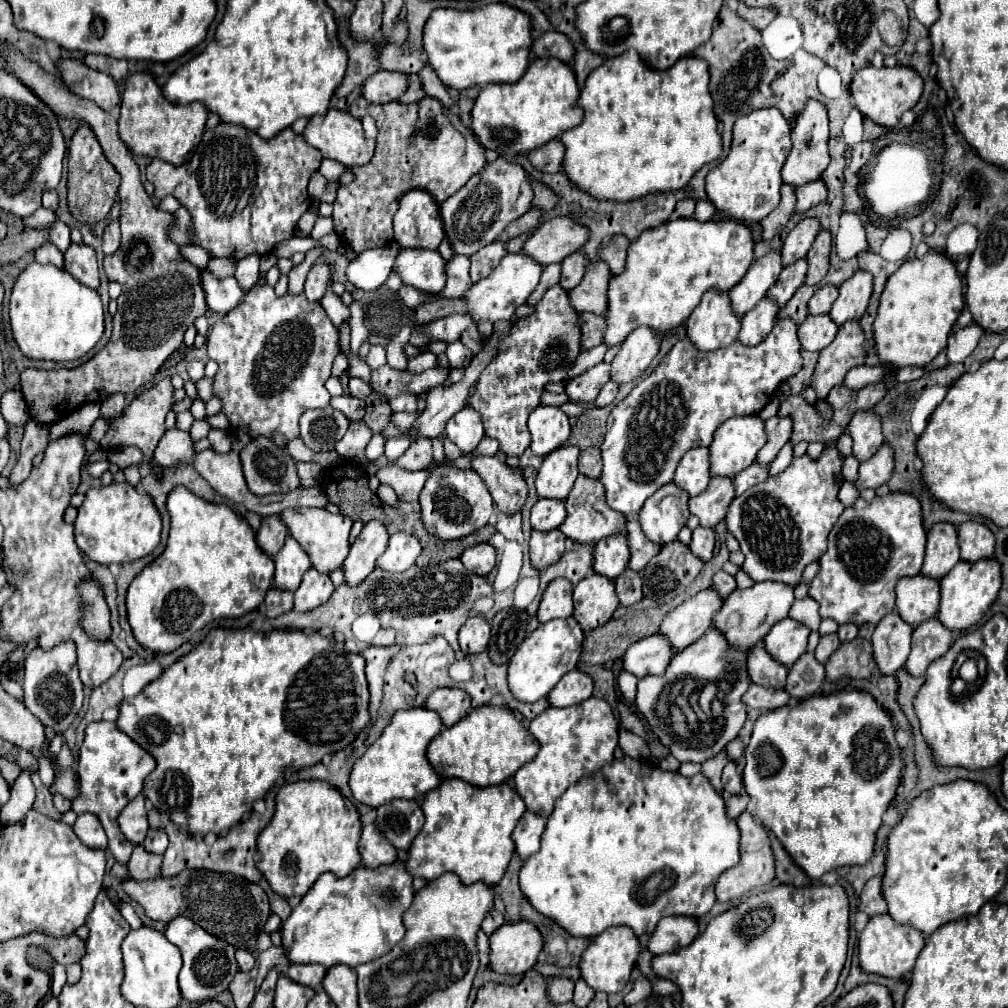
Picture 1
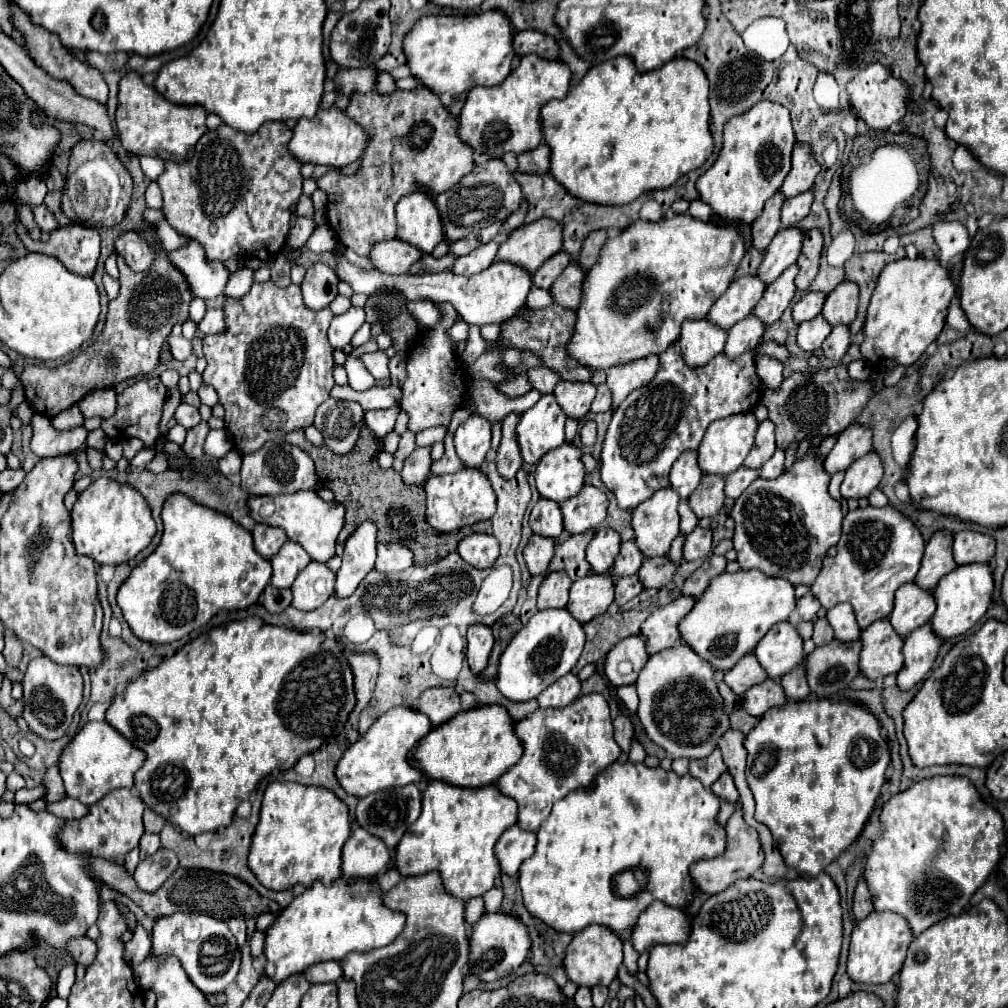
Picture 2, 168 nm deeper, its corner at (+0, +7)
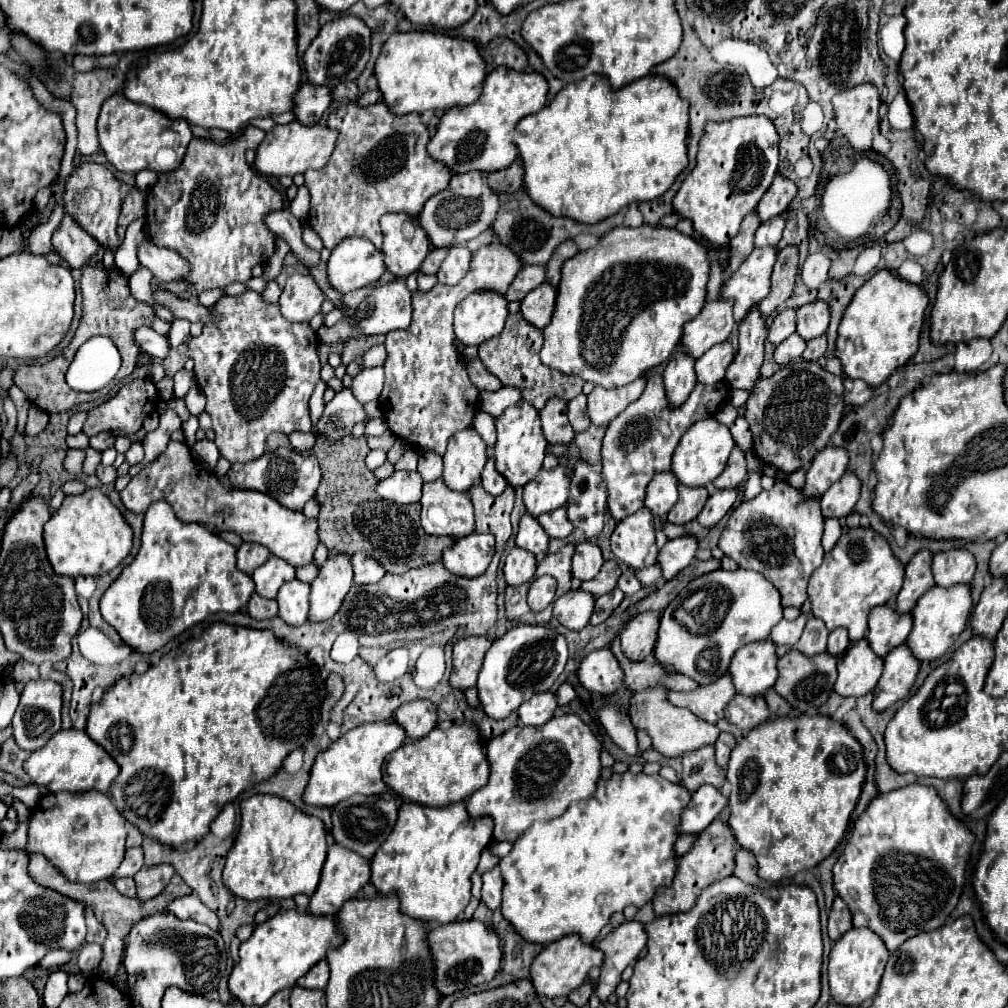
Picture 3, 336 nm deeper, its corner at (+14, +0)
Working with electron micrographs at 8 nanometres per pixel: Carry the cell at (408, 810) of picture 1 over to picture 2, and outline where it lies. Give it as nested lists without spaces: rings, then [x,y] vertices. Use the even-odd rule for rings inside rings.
[[[406,785],[406,787],[390,787],[378,793],[372,793],[364,799],[360,799],[358,809],[356,809],[356,821],[372,835],[380,837],[388,849],[394,849],[408,827],[420,817],[422,811],[422,793],[416,785]]]

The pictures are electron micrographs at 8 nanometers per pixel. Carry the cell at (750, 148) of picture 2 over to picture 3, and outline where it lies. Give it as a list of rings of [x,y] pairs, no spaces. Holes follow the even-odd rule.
[[[746,116],[734,118],[726,122],[710,122],[704,126],[704,134],[700,138],[696,168],[686,176],[680,190],[674,196],[674,212],[680,218],[688,218],[694,224],[694,230],[716,246],[728,244],[740,228],[740,222],[746,214],[750,214],[762,194],[770,188],[778,166],[778,132],[770,118],[766,116]]]

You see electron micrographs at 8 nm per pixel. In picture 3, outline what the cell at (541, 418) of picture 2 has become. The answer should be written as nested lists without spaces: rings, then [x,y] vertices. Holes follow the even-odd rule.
[[[526,400],[516,402],[500,418],[496,418],[496,432],[498,432],[498,438],[494,444],[496,470],[514,488],[534,480],[534,476],[542,470],[542,460],[546,456],[546,444],[548,444],[546,438],[542,436],[538,410],[532,404],[526,404]]]

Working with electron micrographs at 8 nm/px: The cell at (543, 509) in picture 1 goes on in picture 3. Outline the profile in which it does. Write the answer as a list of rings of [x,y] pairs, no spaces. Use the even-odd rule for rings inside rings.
[[[524,514],[516,534],[516,546],[526,548],[528,552],[536,556],[536,560],[542,560],[548,552],[548,540],[550,538],[542,530],[542,526],[536,522],[536,518],[530,514]]]

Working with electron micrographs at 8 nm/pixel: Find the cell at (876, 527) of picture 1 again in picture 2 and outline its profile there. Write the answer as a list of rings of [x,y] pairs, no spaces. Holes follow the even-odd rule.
[[[888,503],[882,509],[870,505],[864,509],[858,507],[844,515],[838,553],[822,561],[822,569],[812,583],[812,593],[824,609],[832,609],[838,603],[850,603],[860,629],[866,629],[892,613],[894,593],[900,585],[914,581],[922,553],[924,539],[918,527],[894,505]]]

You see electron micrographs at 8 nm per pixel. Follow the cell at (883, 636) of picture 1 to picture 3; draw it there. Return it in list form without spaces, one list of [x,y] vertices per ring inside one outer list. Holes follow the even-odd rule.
[[[864,638],[852,642],[842,658],[838,658],[838,678],[834,682],[834,692],[854,698],[864,696],[876,688],[882,668],[884,660],[870,650]]]

